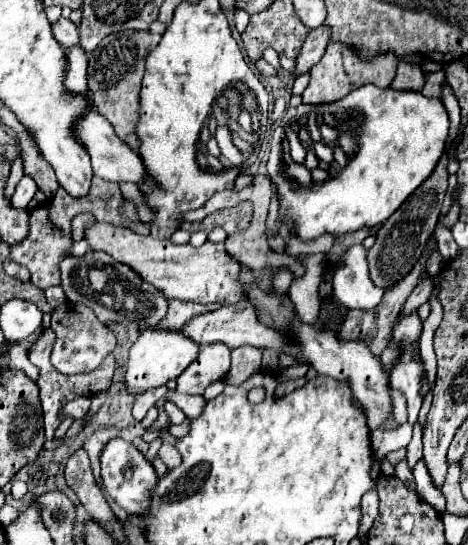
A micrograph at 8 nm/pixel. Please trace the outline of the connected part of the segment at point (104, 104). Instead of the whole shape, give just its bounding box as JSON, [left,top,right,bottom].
[88,30,160,150]

